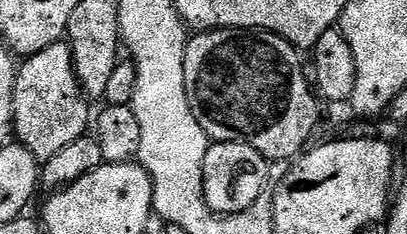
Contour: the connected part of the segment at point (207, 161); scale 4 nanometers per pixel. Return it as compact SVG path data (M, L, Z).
M219 141L210 144L207 155L203 159L203 195L207 207L213 213L228 215L245 213L259 199L259 195L267 192L271 181L271 165L255 147L242 141Z

